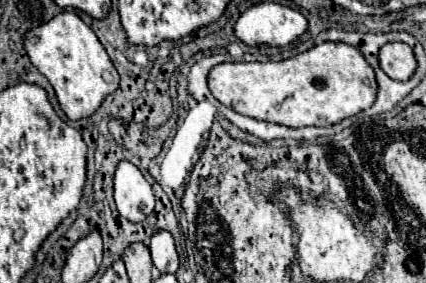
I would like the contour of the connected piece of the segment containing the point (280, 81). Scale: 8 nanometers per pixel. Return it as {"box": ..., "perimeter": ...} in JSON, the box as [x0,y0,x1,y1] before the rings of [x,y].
{"box":[209,41,377,127],"perimeter":[[[325,41],[283,61],[221,63],[209,73],[209,89],[225,107],[253,119],[287,127],[327,127],[371,107],[377,83],[373,69],[355,47]]]}

